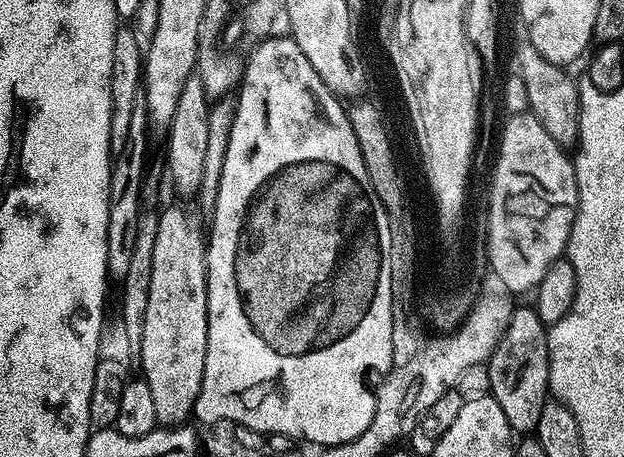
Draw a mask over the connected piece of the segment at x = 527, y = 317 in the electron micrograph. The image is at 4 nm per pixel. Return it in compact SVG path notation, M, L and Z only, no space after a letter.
M530 305L512 309L509 324L499 335L499 342L486 363L487 378L491 381L490 397L501 404L505 420L519 436L530 435L541 420L541 408L549 401L549 356L547 355L548 327Z

